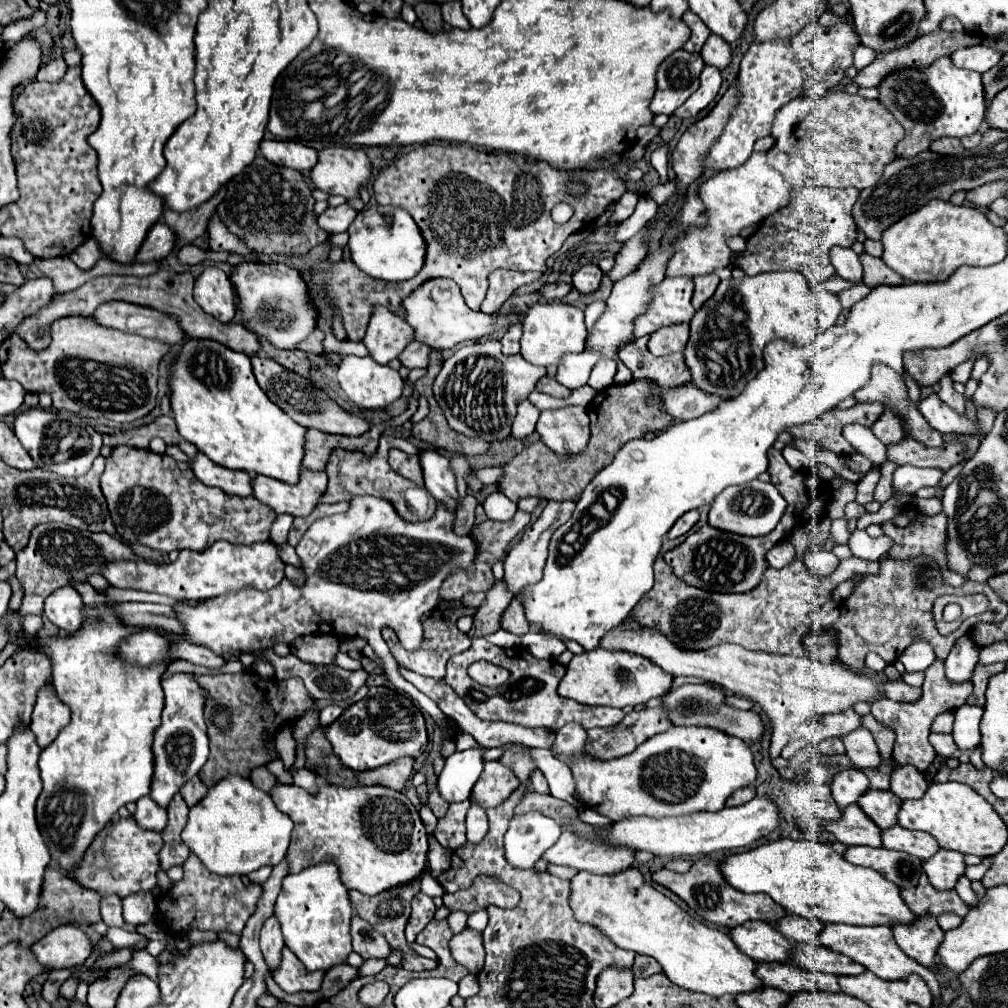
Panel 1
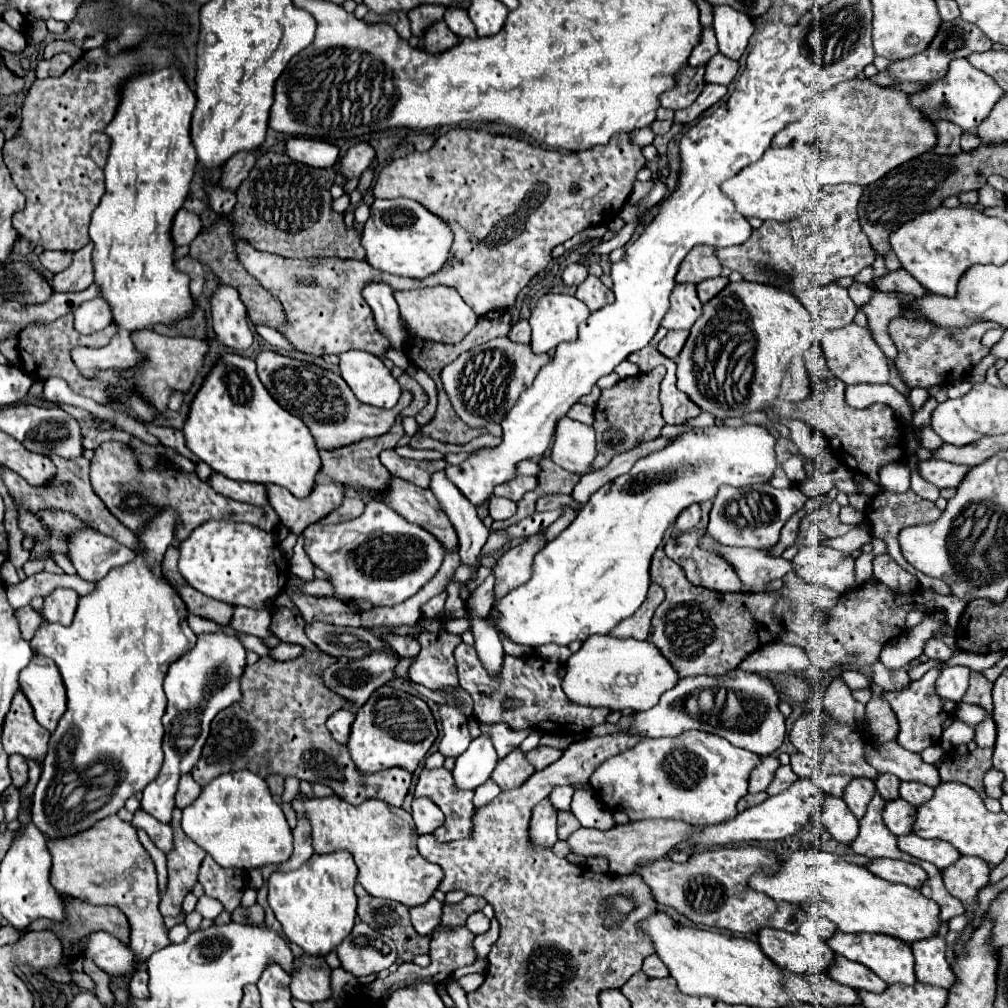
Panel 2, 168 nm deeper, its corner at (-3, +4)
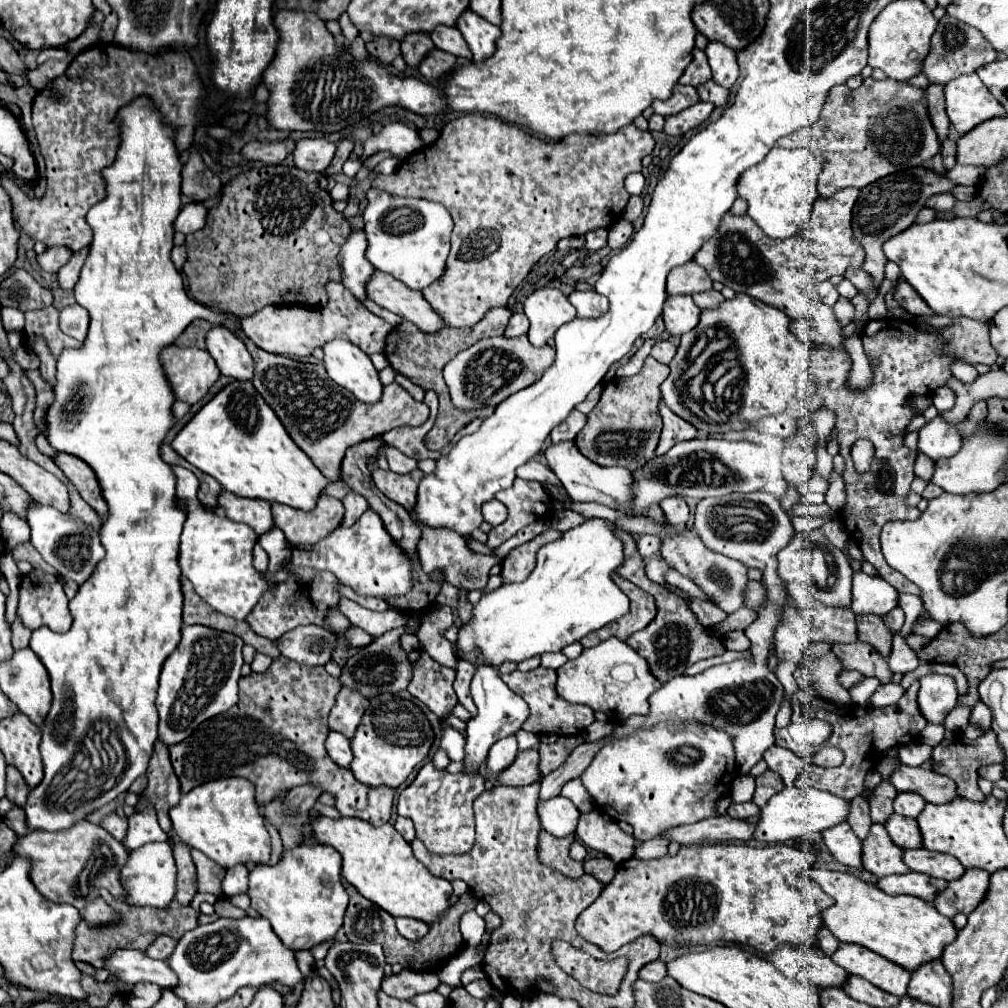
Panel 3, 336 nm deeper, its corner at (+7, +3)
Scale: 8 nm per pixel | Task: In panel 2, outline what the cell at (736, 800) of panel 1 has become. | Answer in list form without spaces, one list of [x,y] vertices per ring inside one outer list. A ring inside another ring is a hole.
[[[759,792],[759,794],[747,794],[747,796],[743,796],[743,798],[737,802],[737,810],[739,810],[739,812],[743,812],[743,810],[747,810],[747,808],[755,806],[755,804],[761,804],[763,800],[767,800],[767,792]]]

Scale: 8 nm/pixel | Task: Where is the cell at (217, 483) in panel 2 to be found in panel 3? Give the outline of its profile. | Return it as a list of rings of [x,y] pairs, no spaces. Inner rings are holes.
[[[221,491],[217,497],[219,505],[225,509],[227,517],[231,521],[247,523],[251,529],[255,529],[259,535],[269,531],[273,527],[273,517],[271,517],[271,503],[261,501],[261,499],[245,499],[237,497],[233,493]]]

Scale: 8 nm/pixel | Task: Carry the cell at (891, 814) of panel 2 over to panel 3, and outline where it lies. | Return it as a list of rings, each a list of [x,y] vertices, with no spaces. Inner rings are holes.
[[[893,813],[893,815],[885,821],[885,829],[887,829],[889,837],[893,839],[893,843],[899,845],[901,849],[921,847],[921,833],[919,833],[919,829],[917,829],[917,821],[915,821],[915,819],[901,817],[901,815]]]

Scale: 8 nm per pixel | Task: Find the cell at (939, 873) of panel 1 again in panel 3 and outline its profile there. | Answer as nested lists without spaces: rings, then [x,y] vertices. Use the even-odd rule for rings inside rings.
[[[965,869],[959,879],[947,883],[947,887],[935,897],[933,905],[949,919],[957,913],[971,913],[981,903],[987,887],[989,873],[985,873],[985,869]]]

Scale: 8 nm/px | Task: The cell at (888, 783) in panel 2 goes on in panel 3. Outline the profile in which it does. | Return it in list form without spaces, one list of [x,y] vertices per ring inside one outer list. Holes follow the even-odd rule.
[[[881,781],[871,797],[869,797],[869,807],[871,807],[871,819],[877,823],[885,823],[887,817],[893,813],[893,799],[897,795],[897,789],[889,781]]]

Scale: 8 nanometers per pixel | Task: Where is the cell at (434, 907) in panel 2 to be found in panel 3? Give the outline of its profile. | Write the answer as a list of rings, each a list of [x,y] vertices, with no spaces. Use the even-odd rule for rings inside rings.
[[[397,917],[397,931],[409,941],[419,941],[421,937],[425,937],[427,929],[429,929],[429,925],[425,921],[409,919],[409,917]]]

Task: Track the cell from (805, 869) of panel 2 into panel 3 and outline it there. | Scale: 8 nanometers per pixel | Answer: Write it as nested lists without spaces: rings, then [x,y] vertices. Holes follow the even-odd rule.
[[[809,867],[805,877],[813,879],[829,897],[835,899],[835,905],[821,913],[823,923],[841,943],[857,943],[863,945],[885,959],[915,971],[925,961],[939,959],[945,945],[949,945],[957,929],[953,927],[951,919],[937,913],[937,909],[911,895],[887,895],[879,887],[865,883],[863,879],[847,873],[847,871],[827,871]]]

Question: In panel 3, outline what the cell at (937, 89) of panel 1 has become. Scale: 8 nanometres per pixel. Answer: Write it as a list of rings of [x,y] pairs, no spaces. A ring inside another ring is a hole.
[[[977,73],[961,75],[945,83],[943,91],[947,101],[947,115],[961,135],[991,117],[1007,115],[1001,103],[977,77]]]

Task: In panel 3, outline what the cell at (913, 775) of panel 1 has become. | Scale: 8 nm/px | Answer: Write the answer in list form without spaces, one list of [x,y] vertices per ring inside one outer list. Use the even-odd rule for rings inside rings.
[[[907,791],[907,793],[897,793],[897,797],[895,797],[895,811],[903,817],[915,819],[923,807],[925,807],[925,801],[917,793]]]

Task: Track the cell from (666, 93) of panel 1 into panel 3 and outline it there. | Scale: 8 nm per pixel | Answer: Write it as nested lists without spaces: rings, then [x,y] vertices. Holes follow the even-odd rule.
[[[677,83],[677,85],[673,87],[673,93],[671,93],[669,99],[665,99],[665,101],[655,99],[651,107],[653,107],[653,111],[655,111],[657,115],[667,117],[667,115],[679,113],[681,109],[687,109],[689,105],[693,105],[693,103],[697,103],[697,101],[699,101],[699,95],[697,95],[697,89],[695,89],[695,87]]]

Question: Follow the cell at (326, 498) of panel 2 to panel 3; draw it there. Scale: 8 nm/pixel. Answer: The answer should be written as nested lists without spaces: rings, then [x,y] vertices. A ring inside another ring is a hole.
[[[325,493],[313,511],[301,511],[289,505],[271,503],[273,521],[285,533],[291,545],[313,545],[321,541],[341,523],[343,511],[343,503]]]

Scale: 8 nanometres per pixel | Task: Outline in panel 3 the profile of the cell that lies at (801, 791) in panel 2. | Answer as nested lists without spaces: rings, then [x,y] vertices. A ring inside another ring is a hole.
[[[785,787],[777,795],[769,799],[769,803],[761,809],[757,821],[753,839],[759,843],[779,843],[787,839],[807,837],[811,833],[821,833],[823,829],[829,829],[831,825],[837,825],[845,821],[849,809],[847,799],[839,799],[835,795],[829,795],[819,789],[801,789],[801,787]]]

